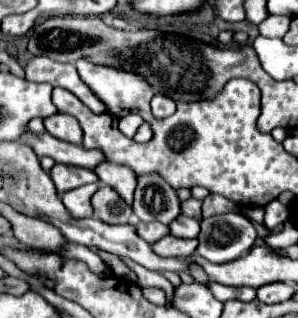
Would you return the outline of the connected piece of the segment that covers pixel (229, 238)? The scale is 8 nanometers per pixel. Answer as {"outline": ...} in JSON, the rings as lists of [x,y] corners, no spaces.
{"outline":[[[238,212],[204,218],[200,226],[200,246],[194,254],[200,254],[216,264],[236,260],[236,256],[250,252],[258,238],[254,224]]]}

